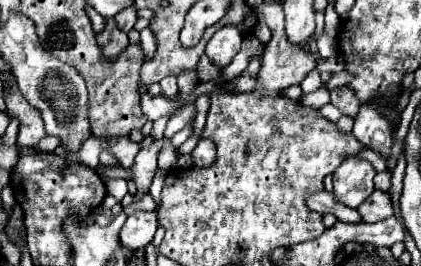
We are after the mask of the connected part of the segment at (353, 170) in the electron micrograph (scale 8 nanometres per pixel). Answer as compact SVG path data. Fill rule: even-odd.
M360 156L346 158L334 172L336 200L350 208L358 208L374 192L374 176L376 170L368 160Z

